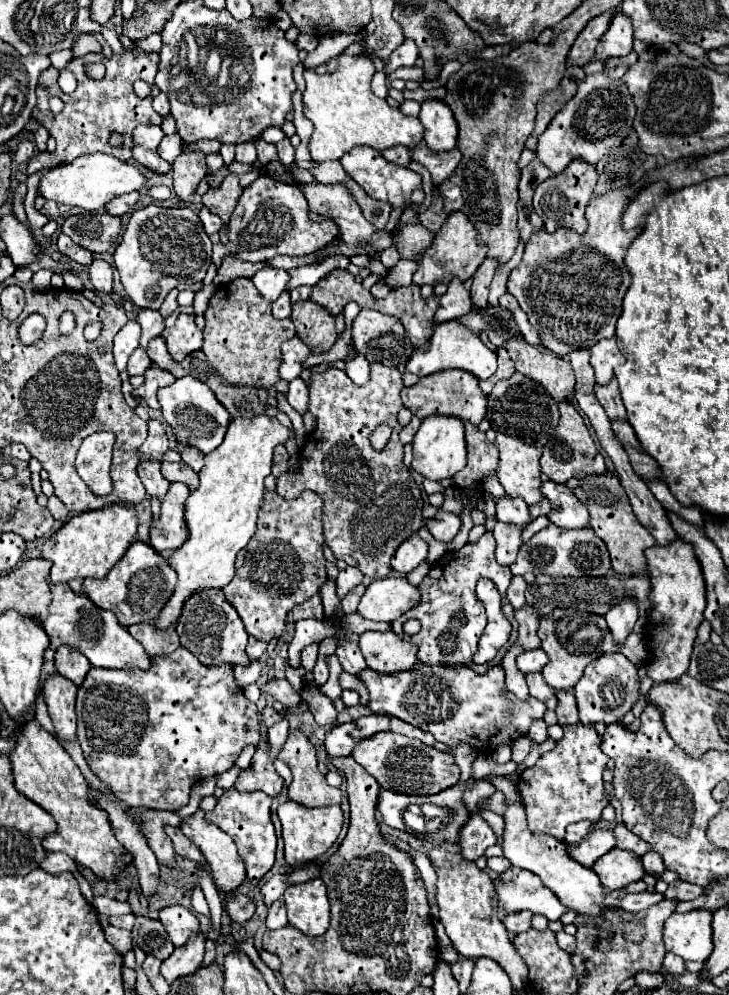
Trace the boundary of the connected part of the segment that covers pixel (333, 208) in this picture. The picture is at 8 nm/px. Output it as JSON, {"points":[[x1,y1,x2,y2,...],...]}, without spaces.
{"points":[[284,166,284,172,266,172,270,178,274,180,280,180,280,182,286,182,286,184,294,184,298,186,306,200,308,200,308,214,310,218,314,218,314,222,322,220,322,218,330,218,338,224,338,236,342,238,342,242,346,244,366,244,368,238,374,234,374,226,362,216,362,210,360,206,354,202,354,198,350,196,350,192,340,186,340,184,318,184,318,182,310,182,310,184,302,184,298,178,294,178,294,168,290,166]]}

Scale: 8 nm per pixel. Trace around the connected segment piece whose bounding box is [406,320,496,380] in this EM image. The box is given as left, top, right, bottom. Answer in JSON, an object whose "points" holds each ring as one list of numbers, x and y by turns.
{"points":[[450,320,450,322,438,324,438,326,434,328,430,350,428,350,428,352,414,350,414,354,412,354,412,358,408,360,406,368,408,368,408,372,412,372,412,374,416,374,416,376,420,376,420,378,430,376,430,374,440,372,440,370,458,368,458,370,466,370,466,372,474,374,474,376,480,378,480,380,486,380,486,378,490,378,490,376,496,372,496,354,482,344,478,332,466,328,466,326,460,324,458,320]]}

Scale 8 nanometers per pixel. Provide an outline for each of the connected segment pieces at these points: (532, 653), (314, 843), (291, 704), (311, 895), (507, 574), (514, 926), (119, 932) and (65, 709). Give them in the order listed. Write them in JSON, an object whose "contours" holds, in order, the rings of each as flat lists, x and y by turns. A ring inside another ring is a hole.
{"contours":[[[542,648,528,650,528,652,522,652,518,656,516,664,518,664,518,668,524,674,528,674,528,672,542,672,542,668,548,664,548,654]],[[292,800,278,806,278,818,282,822,282,838,286,844,286,862,290,866,300,868,316,860,324,854,338,838,342,830,342,808,340,806,320,806,320,808,304,808]],[[286,678,266,682,264,692,266,692,266,694,272,694,280,704,284,704,284,708,296,708,296,706,302,704,300,694,290,686,290,682,288,682]],[[316,878,304,884,292,884,284,892,288,924,306,936,322,936,330,924,330,902,326,884]],[[486,532,478,542,466,544,462,550,446,552,440,560,434,562,428,576,418,586,422,594,422,602,406,612,402,618,398,618,392,628,396,634,404,634,402,624,410,618,420,620,422,630,414,636,408,636,408,640,418,644,418,660,428,664,442,664,442,666,460,666,460,664,472,664,472,656,478,648,480,632,486,626,486,612,480,600,476,598,476,582,480,578,488,578,495,582,498,590,504,598,507,598,507,589,512,580,512,572,506,566,500,566,494,558,494,536]],[[514,912,514,914,506,914,502,918,502,924,510,932,518,934,518,932,526,932,530,928,530,920,532,920,532,914,530,912]],[[106,926,106,940,120,952,126,954,132,948,133,940,130,930,122,930,122,928,114,928,114,926]],[[60,674,48,676,42,686,48,714,54,722,56,734,62,740,76,740,76,712,74,712,76,690,78,688]]]}

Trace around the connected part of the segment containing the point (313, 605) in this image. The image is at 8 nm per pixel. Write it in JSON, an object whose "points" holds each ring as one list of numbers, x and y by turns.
{"points":[[314,594,314,598,308,598,302,606,294,606,294,610,290,610,290,618,286,618,286,620,288,622,298,622,302,618,326,620,324,610,322,610,322,598,320,598,320,594]]}

